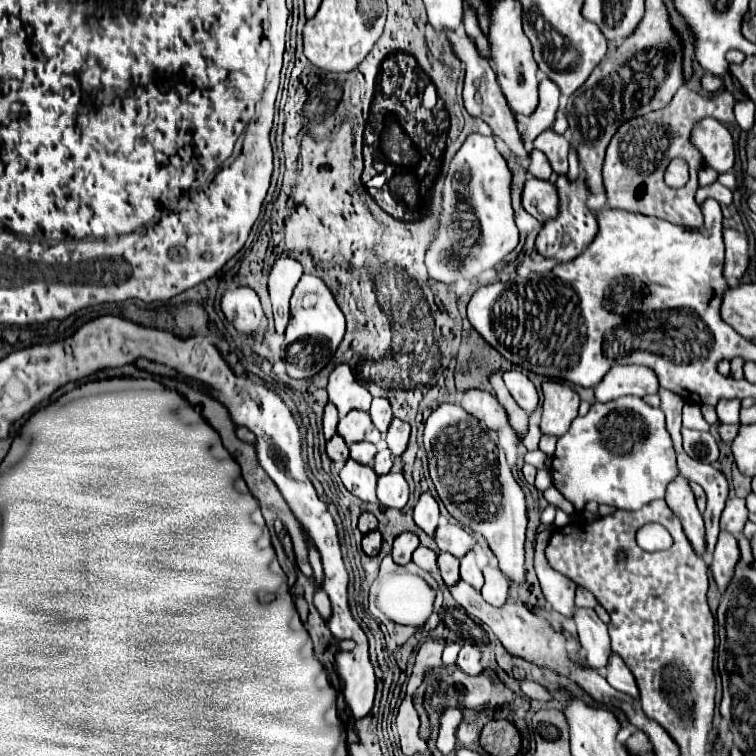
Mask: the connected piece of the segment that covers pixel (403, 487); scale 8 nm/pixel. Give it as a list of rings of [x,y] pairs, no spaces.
[[[390,470],[378,478],[378,500],[388,508],[404,508],[408,502],[408,484],[400,470]]]

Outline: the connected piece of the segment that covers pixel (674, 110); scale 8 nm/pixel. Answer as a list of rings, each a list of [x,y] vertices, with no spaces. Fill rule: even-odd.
[[[682,86],[674,98],[662,110],[654,110],[646,116],[636,116],[618,126],[612,136],[602,166],[602,182],[606,190],[606,204],[610,208],[622,208],[646,216],[664,218],[680,226],[700,226],[702,212],[694,202],[698,188],[698,170],[704,166],[704,158],[690,142],[694,124],[704,116],[724,116],[724,122],[734,122],[734,98],[728,90],[714,94],[712,98],[700,96]],[[672,158],[684,158],[690,166],[690,180],[682,188],[670,188],[664,184],[664,170]]]

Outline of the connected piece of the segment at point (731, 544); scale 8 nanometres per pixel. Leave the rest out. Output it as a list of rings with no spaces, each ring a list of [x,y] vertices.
[[[720,530],[716,550],[714,550],[714,558],[712,558],[712,564],[710,564],[710,568],[714,572],[714,580],[716,580],[720,590],[724,590],[728,586],[738,560],[740,560],[740,550],[738,550],[736,538],[730,532]]]

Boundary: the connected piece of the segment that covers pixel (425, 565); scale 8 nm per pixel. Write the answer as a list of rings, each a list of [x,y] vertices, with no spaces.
[[[418,546],[412,554],[412,560],[426,572],[436,572],[438,566],[436,566],[436,552],[432,552],[430,548],[424,548],[424,546]]]

